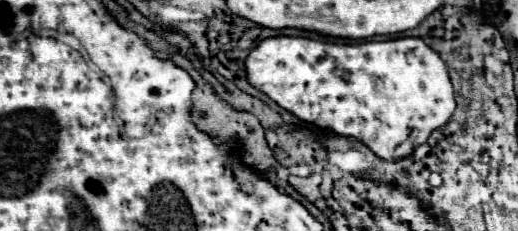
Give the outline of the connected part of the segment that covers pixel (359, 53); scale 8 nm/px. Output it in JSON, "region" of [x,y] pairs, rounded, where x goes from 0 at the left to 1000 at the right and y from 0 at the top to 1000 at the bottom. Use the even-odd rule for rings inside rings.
{"region":[[[523,160],[477,238],[473,307],[477,351],[542,472],[631,576],[681,593],[743,697],[790,680],[878,481],[863,281],[801,160],[685,195]]]}

